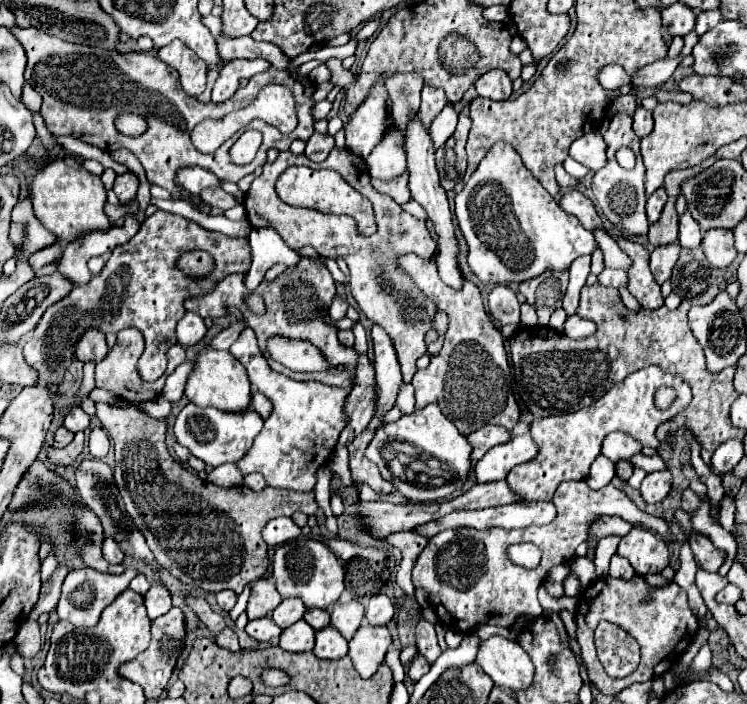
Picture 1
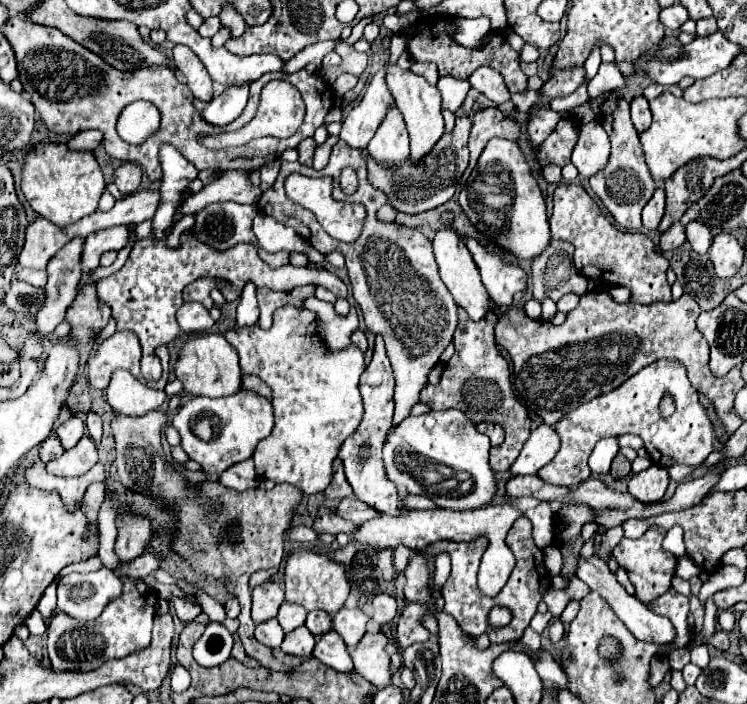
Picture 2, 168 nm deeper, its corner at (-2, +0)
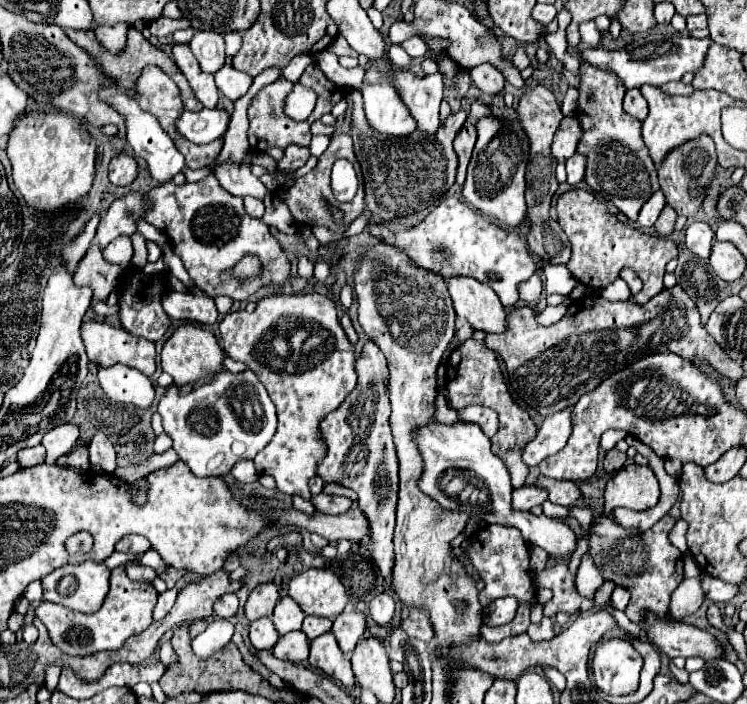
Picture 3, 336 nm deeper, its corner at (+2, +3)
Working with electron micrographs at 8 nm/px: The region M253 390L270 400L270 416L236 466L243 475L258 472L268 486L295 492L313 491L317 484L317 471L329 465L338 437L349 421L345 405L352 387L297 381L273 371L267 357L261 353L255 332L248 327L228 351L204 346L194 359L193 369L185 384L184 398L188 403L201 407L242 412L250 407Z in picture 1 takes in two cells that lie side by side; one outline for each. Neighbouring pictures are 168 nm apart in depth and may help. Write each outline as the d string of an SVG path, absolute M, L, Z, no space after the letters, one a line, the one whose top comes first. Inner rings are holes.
M250 327L241 332L228 352L245 367L252 389L267 396L271 403L270 416L264 421L261 432L253 439L248 452L236 463L239 471L243 475L258 472L268 486L275 488L295 492L313 491L317 484L317 471L329 465L338 437L349 421L345 405L352 387L297 381L273 371Z
M204 346L194 359L193 369L189 373L184 389L184 398L188 403L201 407L213 407L224 412L242 412L250 407L251 383L245 367L231 352Z

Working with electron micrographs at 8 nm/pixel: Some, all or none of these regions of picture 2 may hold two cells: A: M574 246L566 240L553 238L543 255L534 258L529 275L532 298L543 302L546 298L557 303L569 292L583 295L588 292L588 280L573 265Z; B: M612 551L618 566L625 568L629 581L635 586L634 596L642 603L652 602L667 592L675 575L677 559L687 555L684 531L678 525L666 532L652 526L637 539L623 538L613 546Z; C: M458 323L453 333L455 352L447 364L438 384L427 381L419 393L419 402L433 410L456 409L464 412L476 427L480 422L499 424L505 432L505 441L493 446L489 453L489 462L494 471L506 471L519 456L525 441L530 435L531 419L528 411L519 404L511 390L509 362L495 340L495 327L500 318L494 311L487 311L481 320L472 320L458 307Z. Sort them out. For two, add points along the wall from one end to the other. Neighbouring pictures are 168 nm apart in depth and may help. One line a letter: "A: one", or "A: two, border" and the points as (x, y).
A: one
B: two, border (665, 532), (661, 544), (677, 558)
C: one

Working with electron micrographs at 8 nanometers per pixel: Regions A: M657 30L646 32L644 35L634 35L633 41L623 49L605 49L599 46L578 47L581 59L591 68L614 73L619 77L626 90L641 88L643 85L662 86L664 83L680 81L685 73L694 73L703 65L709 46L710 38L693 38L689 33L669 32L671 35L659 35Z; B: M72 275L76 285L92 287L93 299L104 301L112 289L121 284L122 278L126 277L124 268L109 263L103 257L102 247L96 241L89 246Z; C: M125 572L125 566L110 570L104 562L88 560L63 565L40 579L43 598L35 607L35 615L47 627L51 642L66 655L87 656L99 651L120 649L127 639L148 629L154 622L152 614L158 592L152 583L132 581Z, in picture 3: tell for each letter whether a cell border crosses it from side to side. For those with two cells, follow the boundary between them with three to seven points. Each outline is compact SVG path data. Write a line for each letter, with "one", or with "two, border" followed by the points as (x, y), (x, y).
A: one
B: one
C: two, border (110, 570), (108, 590), (98, 609), (92, 613), (71, 610), (57, 602), (42, 600)

